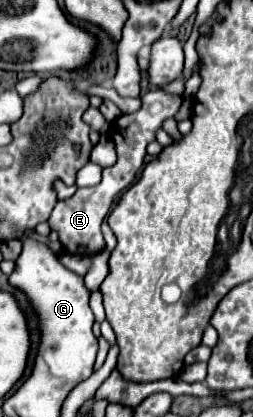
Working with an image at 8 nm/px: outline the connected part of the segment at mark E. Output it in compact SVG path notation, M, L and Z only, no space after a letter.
M150 91L142 97L142 109L132 113L132 115L122 115L114 121L112 125L112 137L116 143L116 151L118 151L118 161L112 167L104 169L102 181L94 187L84 187L78 189L70 199L58 203L50 215L50 227L58 229L60 233L60 243L64 245L64 249L68 253L76 253L76 255L94 255L98 251L104 249L104 237L100 231L100 225L104 221L104 217L110 213L116 197L126 191L134 179L136 173L140 171L140 167L144 165L144 155L146 155L146 145L150 141L154 141L156 131L162 127L162 123L170 117L174 117L178 113L182 105L182 97L180 95L170 95L166 91Z

